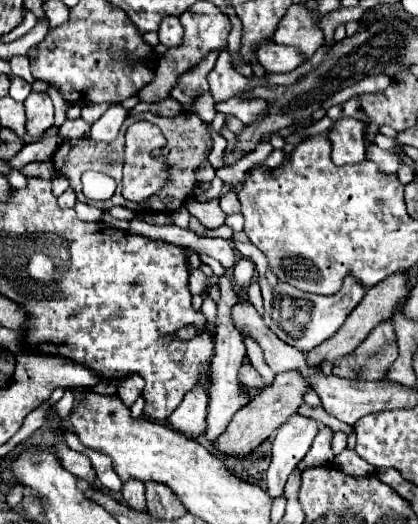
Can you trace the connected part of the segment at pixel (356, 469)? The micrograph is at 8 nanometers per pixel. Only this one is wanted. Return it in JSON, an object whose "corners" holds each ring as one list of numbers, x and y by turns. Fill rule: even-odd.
{"corners":[[344,450,344,454,334,458,334,464,350,476,374,476,376,474,376,468,368,464,366,460,362,460,358,454,354,454,354,450]]}

